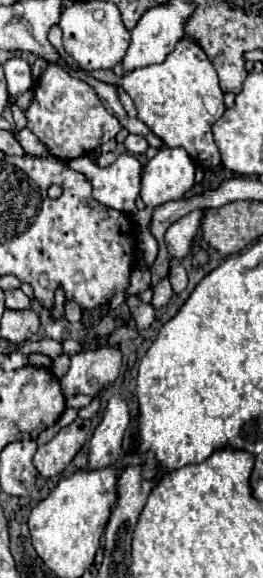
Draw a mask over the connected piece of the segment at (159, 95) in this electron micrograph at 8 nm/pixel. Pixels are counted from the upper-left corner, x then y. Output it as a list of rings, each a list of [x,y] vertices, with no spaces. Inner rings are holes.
[[[57,24],[51,27],[50,31],[48,32],[48,39],[52,43],[52,45],[55,47],[55,49],[60,53],[61,57],[70,65],[72,68],[78,70],[78,71],[84,71],[85,73],[88,73],[89,75],[92,75],[94,78],[104,81],[108,84],[118,83],[119,85],[122,85],[124,87],[124,91],[132,97],[132,101],[134,101],[134,105],[136,105],[136,109],[138,109],[138,119],[152,131],[152,133],[156,133],[168,147],[184,147],[186,151],[188,151],[188,155],[192,157],[192,161],[198,165],[198,167],[202,167],[202,169],[214,169],[214,167],[218,167],[220,165],[220,153],[218,153],[218,147],[216,147],[216,143],[214,143],[214,135],[212,135],[212,125],[214,125],[214,121],[224,113],[224,95],[222,95],[222,89],[220,89],[220,85],[218,85],[218,75],[216,75],[216,69],[212,67],[212,63],[210,63],[210,59],[206,57],[206,53],[200,49],[200,45],[198,43],[194,43],[192,39],[180,39],[178,43],[176,43],[176,47],[174,47],[174,51],[162,61],[162,63],[158,63],[158,65],[148,65],[148,67],[142,67],[142,69],[134,69],[134,71],[130,71],[130,73],[126,73],[124,77],[117,77],[113,70],[94,70],[94,71],[86,71],[85,69],[82,69],[79,67],[79,65],[68,55],[64,48],[62,47],[62,31],[58,27]],[[208,95],[210,97],[214,97],[216,101],[220,101],[222,105],[216,109],[216,113],[212,113],[212,111],[208,111],[208,107],[206,107],[206,99],[208,99]]]

